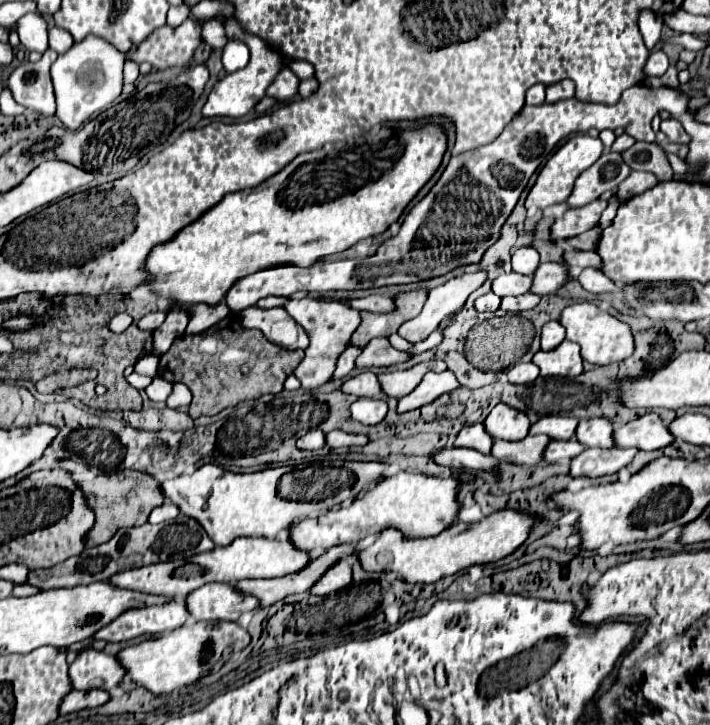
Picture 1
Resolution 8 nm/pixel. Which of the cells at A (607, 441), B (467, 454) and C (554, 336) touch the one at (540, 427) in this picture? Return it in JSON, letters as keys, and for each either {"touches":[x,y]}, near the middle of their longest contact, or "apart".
{"A":{"touches":[576,428]},"B":"apart","C":"apart"}

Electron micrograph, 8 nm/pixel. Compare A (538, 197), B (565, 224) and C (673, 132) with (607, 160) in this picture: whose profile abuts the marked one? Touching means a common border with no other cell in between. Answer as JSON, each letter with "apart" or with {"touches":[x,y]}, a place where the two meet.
{"A":{"touches":[581,174]},"B":{"touches":[585,205]},"C":"apart"}

